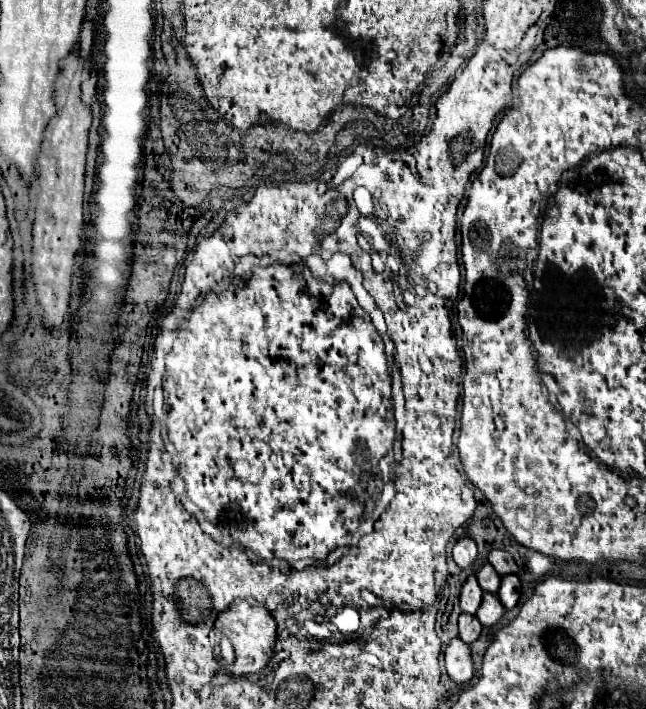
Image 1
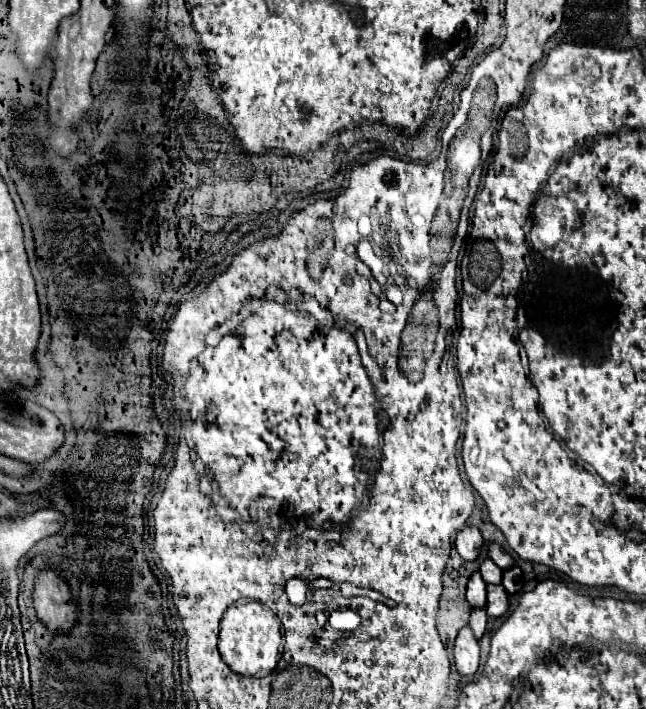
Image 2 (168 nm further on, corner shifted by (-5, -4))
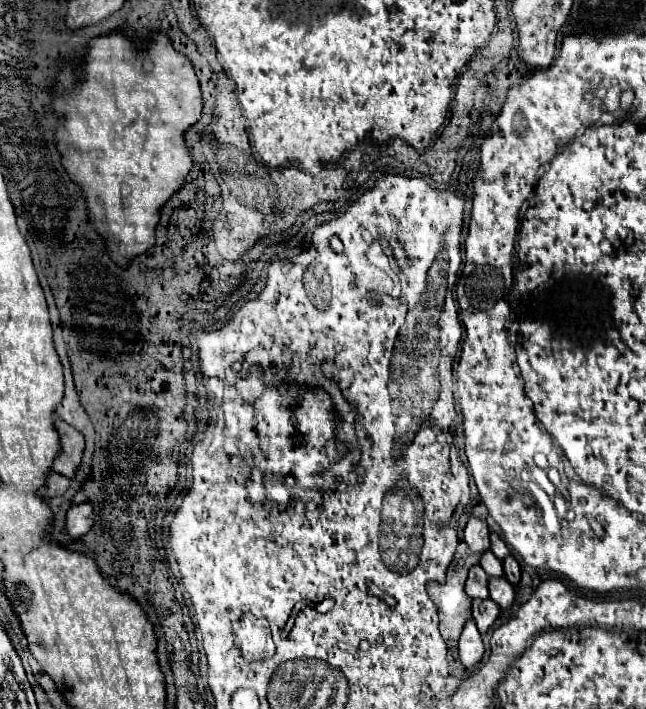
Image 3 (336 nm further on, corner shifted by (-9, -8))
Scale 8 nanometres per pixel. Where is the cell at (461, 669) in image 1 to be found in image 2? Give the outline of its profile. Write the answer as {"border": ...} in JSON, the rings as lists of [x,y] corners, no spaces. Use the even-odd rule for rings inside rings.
{"border":[[[463,626],[455,640],[455,666],[459,674],[471,676],[479,668],[479,642],[469,626]]]}

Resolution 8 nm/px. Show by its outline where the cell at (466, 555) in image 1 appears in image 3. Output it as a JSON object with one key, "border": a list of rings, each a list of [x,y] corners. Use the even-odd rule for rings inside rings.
{"border":[[[471,518],[465,526],[465,542],[471,548],[471,552],[475,552],[475,554],[487,552],[491,548],[487,524],[479,518]]]}

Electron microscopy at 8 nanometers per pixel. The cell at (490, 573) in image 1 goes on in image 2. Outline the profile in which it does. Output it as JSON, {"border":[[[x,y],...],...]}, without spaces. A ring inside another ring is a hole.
{"border":[[[485,558],[479,566],[479,572],[487,584],[501,584],[501,568],[493,564],[491,558]]]}

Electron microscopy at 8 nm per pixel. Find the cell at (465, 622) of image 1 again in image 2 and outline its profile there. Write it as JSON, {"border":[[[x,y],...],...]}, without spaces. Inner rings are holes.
{"border":[[[473,608],[471,612],[471,620],[469,620],[469,626],[473,628],[475,636],[481,638],[483,632],[485,632],[485,626],[487,626],[487,614],[483,608]]]}

